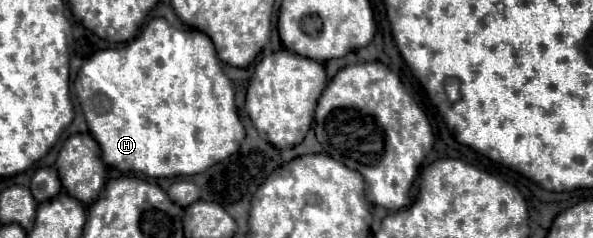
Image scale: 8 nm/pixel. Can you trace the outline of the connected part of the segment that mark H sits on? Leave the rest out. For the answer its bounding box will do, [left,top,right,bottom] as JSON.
[75,17,245,177]

